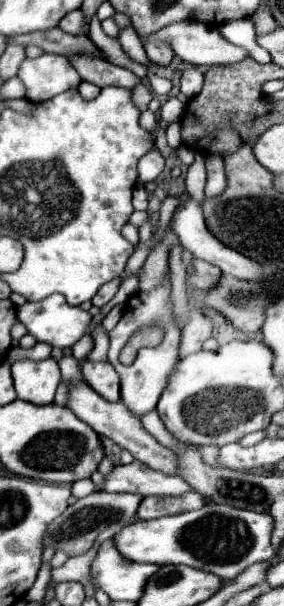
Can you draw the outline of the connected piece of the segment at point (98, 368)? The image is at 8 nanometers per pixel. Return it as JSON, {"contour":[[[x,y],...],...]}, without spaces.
{"contour":[[[84,360],[82,372],[84,372],[84,380],[108,402],[120,400],[120,378],[110,362]]]}

